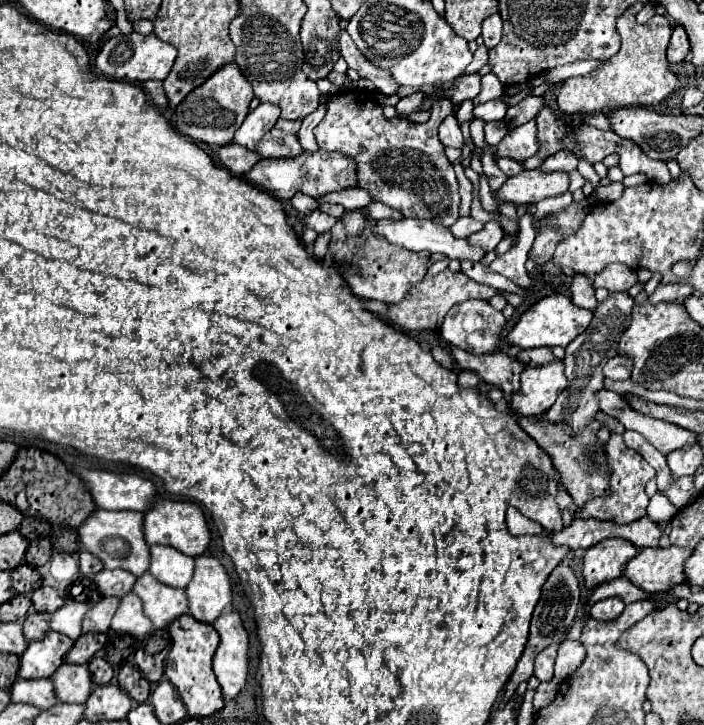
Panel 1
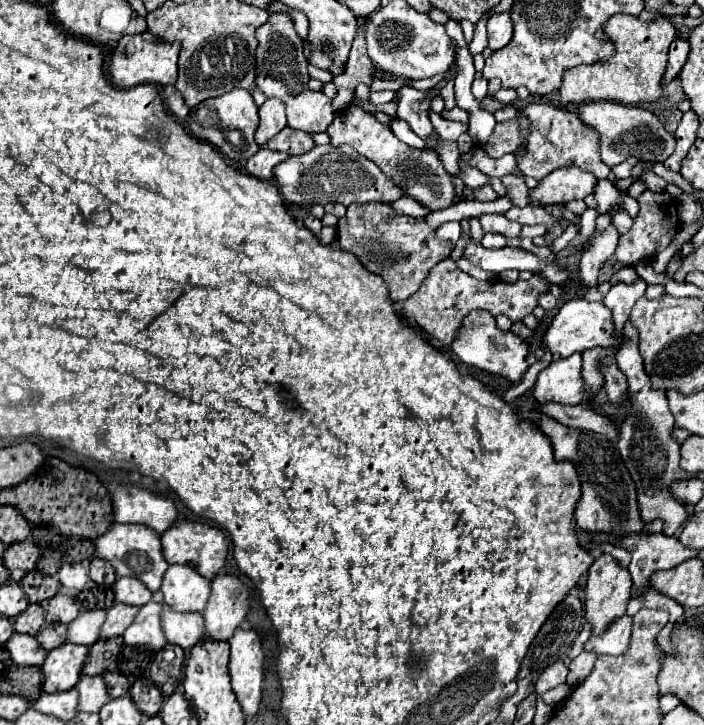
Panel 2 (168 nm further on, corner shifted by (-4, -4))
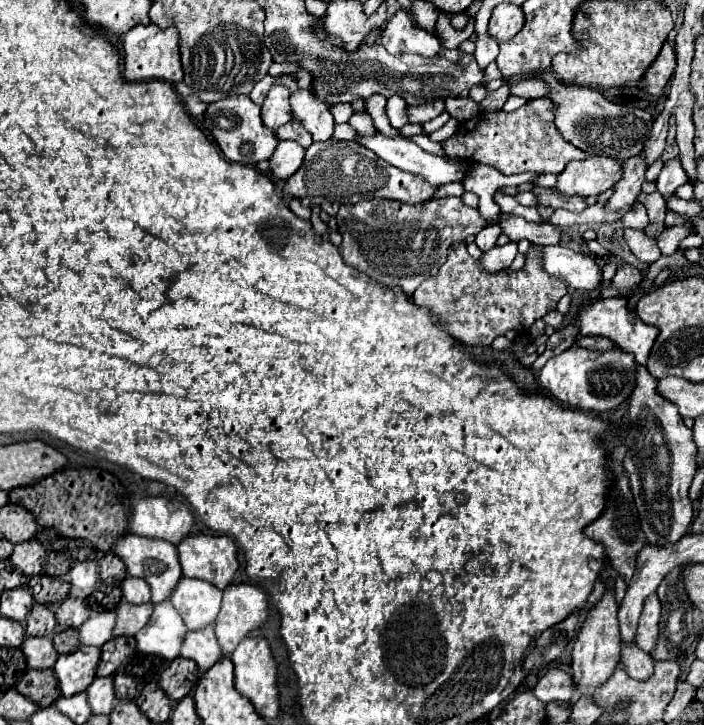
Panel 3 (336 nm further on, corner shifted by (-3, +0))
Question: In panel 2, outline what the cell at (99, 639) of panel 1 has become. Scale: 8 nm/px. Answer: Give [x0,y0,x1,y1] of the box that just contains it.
[81,637,123,675]

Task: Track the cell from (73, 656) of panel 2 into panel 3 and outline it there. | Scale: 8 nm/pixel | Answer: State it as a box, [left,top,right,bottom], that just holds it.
[54,647,100,697]

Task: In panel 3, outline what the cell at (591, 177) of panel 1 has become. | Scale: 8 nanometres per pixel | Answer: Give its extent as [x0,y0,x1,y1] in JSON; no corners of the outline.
[624,203,648,229]

